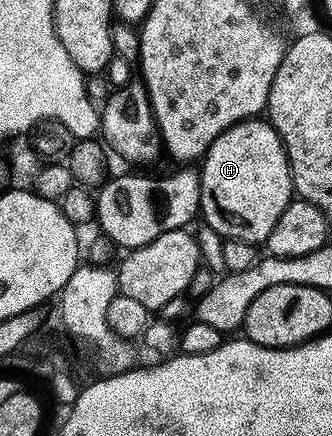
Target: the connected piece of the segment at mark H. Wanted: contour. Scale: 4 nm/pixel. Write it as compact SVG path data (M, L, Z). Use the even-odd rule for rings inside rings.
M260 118L250 119L248 123L235 125L223 133L211 145L206 153L201 174L201 208L200 214L211 229L215 229L226 241L238 240L246 244L248 239L260 239L263 245L268 244L271 233L275 233L275 225L279 225L279 217L283 217L281 207L288 209L285 199L294 202L293 170L289 168L289 154L285 151L285 143L272 123Z

